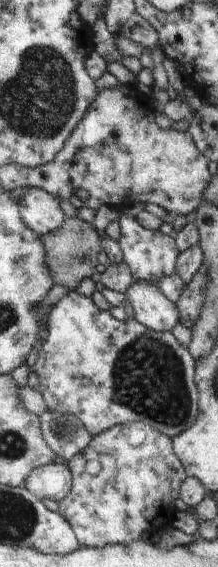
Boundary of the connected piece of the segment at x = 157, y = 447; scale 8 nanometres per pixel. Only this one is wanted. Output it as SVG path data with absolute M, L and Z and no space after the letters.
M125 423L124 425L112 426L109 430L92 437L89 446L86 446L79 454L76 454L67 462L68 469L72 474L72 487L69 494L61 501L58 510L64 519L71 525L75 536L78 538L81 547L101 548L107 545L114 545L141 539L143 532L148 532L155 537L161 530L171 526L177 512L173 501L178 498L181 483L188 477L181 461L177 458L172 447L172 440L161 434L158 430L152 429L146 423Z

